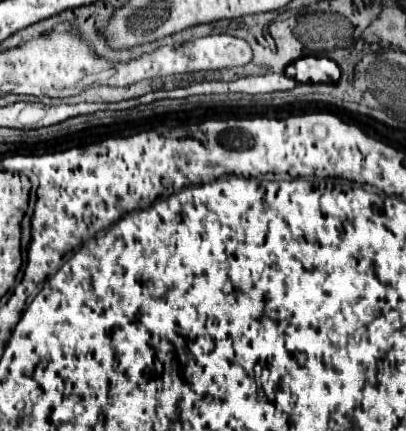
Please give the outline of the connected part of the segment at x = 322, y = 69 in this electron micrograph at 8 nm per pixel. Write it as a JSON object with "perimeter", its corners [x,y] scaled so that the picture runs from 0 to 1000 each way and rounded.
{"perimeter":[[[756,130],[736,135],[736,144],[722,144],[707,153],[702,172],[712,181],[727,181],[727,190],[810,190],[825,195],[840,181],[835,153],[805,135],[805,130]]]}

